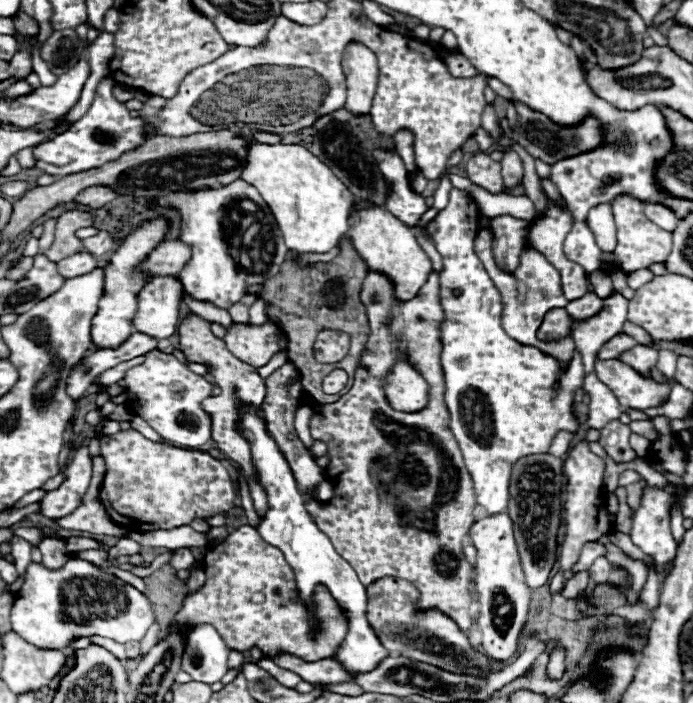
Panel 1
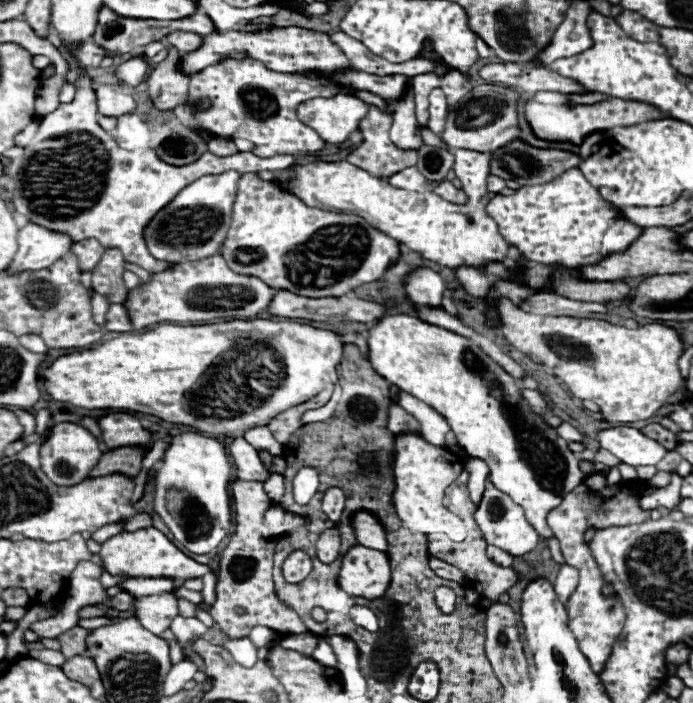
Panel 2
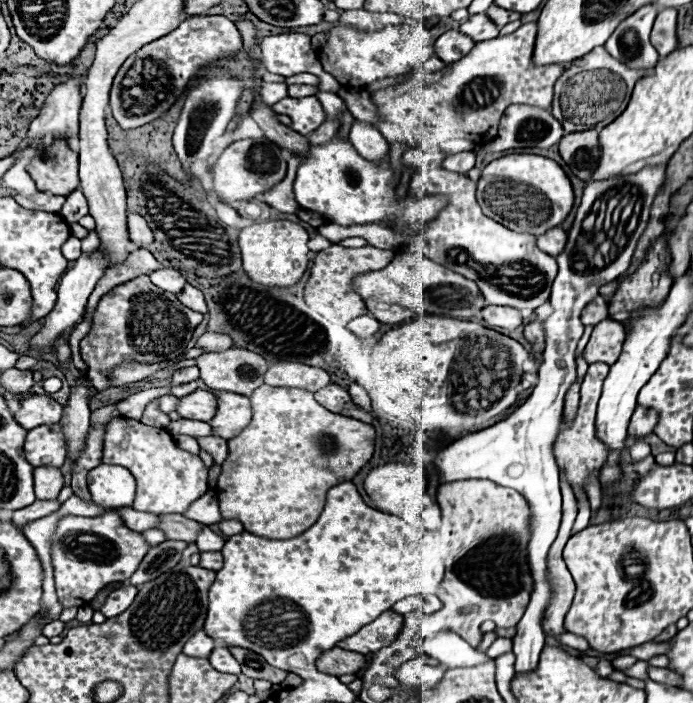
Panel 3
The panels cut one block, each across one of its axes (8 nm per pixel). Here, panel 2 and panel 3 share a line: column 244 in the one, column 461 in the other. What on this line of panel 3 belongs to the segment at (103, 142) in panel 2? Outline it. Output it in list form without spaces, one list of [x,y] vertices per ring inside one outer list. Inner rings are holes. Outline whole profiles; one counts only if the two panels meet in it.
[[[458,152],[458,154],[452,154],[450,158],[446,158],[444,168],[450,170],[450,172],[466,174],[470,168],[474,168],[474,162],[476,162],[476,154],[474,152]]]

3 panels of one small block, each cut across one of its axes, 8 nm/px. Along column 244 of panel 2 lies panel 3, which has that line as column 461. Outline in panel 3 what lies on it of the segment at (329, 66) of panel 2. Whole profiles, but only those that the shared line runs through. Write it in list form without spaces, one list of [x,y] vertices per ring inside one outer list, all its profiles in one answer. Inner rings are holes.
[[[448,30],[444,32],[438,40],[436,40],[436,56],[440,60],[444,60],[446,64],[452,64],[456,60],[460,60],[462,56],[466,56],[466,52],[470,52],[470,48],[474,48],[474,40],[470,40],[466,34],[458,32],[458,30]]]

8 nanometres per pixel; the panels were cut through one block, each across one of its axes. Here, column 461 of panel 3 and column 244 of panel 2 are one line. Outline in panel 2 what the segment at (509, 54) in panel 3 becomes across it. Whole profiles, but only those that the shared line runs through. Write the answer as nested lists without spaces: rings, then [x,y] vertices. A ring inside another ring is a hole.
[[[224,60],[218,66],[200,70],[190,78],[190,102],[198,98],[212,98],[208,112],[196,114],[196,120],[212,136],[228,138],[238,146],[238,152],[252,152],[261,158],[283,154],[318,152],[324,140],[316,130],[302,124],[296,116],[296,106],[312,98],[332,98],[336,92],[328,86],[308,80],[300,74],[282,74],[264,68],[258,60]]]

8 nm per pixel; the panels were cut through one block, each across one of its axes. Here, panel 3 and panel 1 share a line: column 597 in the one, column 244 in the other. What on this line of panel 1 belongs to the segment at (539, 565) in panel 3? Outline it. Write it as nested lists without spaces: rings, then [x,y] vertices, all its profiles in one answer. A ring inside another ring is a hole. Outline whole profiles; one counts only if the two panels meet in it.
[[[236,180],[218,190],[174,192],[162,196],[158,204],[176,206],[182,212],[178,238],[190,244],[192,258],[178,278],[184,284],[186,294],[194,300],[228,310],[250,294],[250,286],[270,280],[280,272],[282,262],[286,262],[288,248],[268,204],[258,190],[244,180]]]

